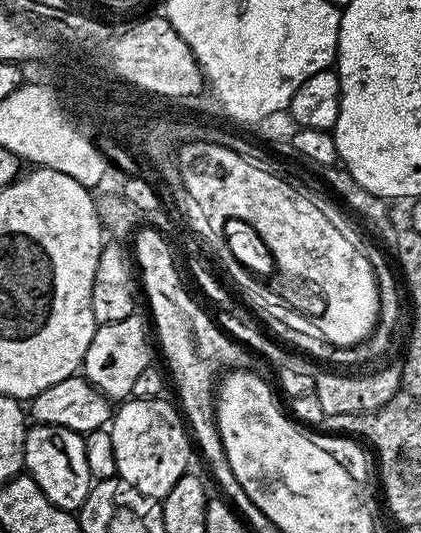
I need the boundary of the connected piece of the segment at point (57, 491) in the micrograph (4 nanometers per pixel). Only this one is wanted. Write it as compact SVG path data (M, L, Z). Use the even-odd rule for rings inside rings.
M29 426L25 441L25 470L35 480L35 484L39 484L43 496L47 496L51 504L70 512L80 511L94 481L87 468L84 437L62 426Z

